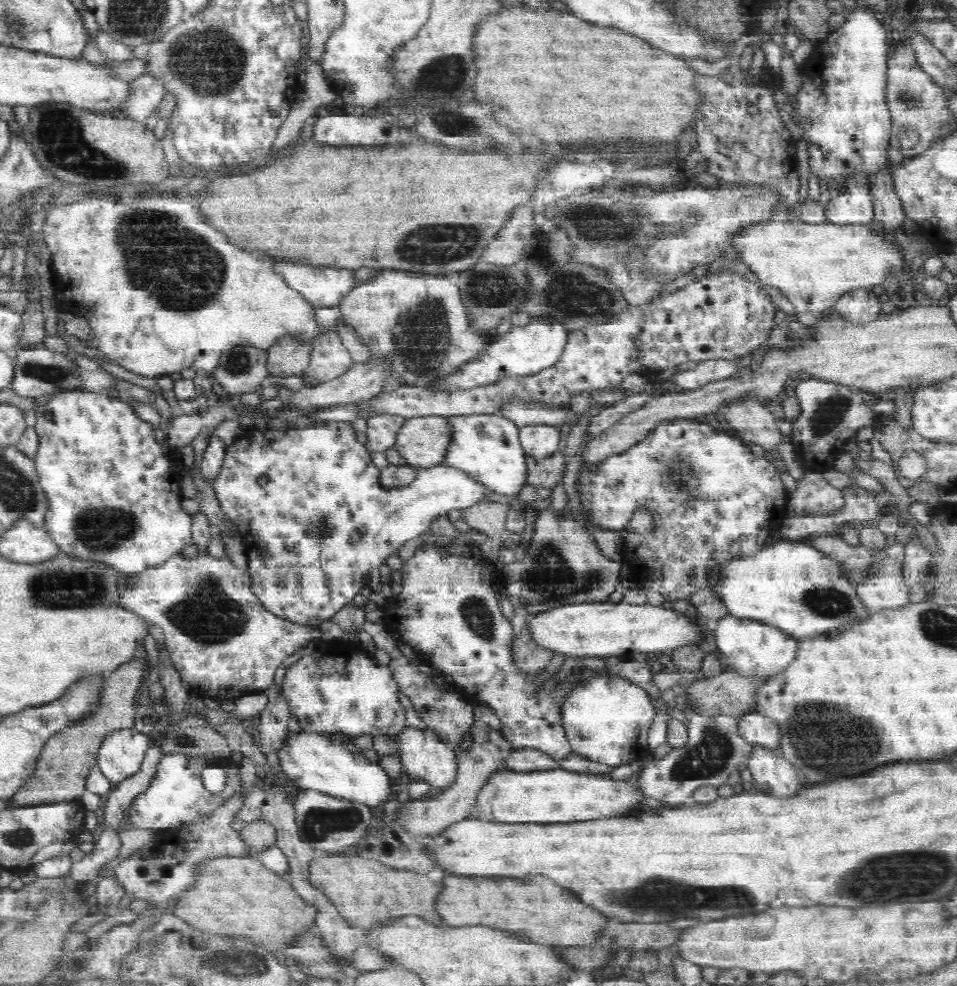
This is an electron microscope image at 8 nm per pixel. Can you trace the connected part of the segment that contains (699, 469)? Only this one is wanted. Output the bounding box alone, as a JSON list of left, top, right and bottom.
[576,416,790,603]

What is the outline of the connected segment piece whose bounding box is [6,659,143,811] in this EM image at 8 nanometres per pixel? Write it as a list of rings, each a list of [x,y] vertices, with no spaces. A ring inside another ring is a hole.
[[[143,661],[123,664],[114,672],[104,676],[100,682],[100,692],[97,694],[96,704],[86,712],[84,717],[70,727],[63,728],[52,735],[44,744],[35,762],[36,768],[24,778],[20,788],[16,788],[8,798],[8,811],[22,807],[31,807],[52,801],[78,802],[86,789],[86,778],[90,768],[97,763],[99,750],[105,736],[116,730],[135,726],[136,705],[140,701],[143,679]]]

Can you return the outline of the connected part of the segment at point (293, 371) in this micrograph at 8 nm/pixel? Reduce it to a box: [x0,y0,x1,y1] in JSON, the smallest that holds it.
[265,339,311,376]

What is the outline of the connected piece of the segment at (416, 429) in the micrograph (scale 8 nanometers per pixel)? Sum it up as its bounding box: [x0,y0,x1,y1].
[394,415,454,468]

